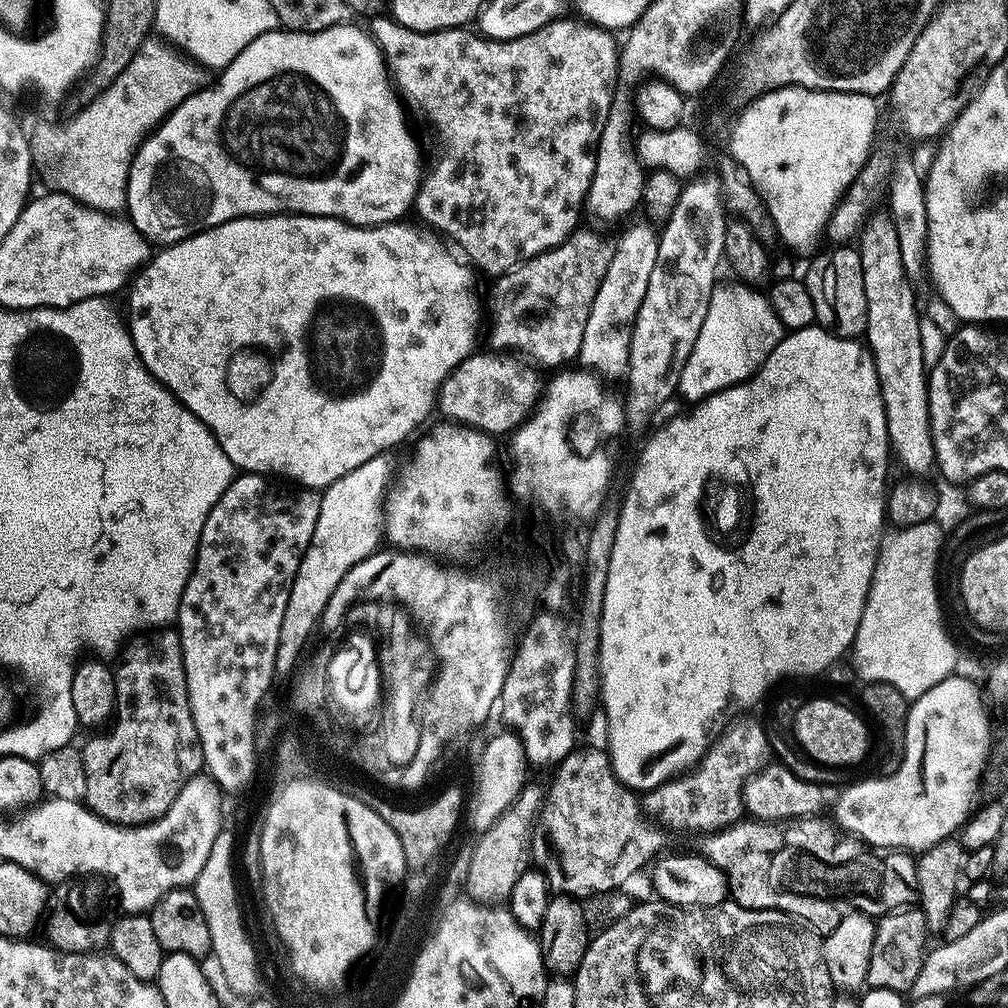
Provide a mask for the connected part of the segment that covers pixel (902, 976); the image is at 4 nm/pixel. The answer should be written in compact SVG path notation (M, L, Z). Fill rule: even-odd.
M916 906L888 913L876 920L874 934L874 950L870 950L870 970L868 971L868 988L894 990L901 994L911 993L914 978L918 978L918 970L922 970L922 962L926 955L924 939L930 932L930 925L924 913Z

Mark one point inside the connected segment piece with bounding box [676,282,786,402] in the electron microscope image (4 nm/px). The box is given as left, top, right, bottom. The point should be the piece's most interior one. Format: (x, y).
(741, 328)

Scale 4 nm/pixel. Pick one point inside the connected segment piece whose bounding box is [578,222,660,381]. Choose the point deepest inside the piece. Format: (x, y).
(605, 350)

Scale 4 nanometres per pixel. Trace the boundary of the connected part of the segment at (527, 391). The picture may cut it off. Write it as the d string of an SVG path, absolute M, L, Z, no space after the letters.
M480 355L467 356L442 382L438 412L449 421L478 428L493 438L507 437L532 415L542 395L542 380L540 384L536 372L520 372L516 360Z

